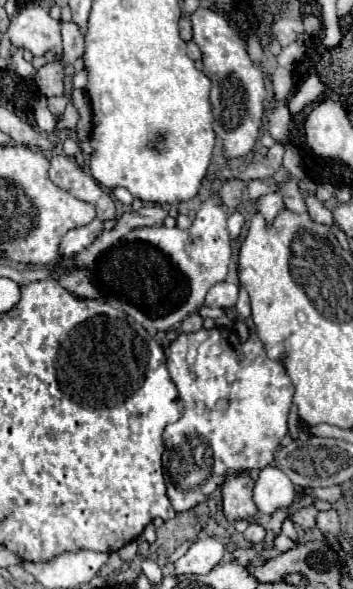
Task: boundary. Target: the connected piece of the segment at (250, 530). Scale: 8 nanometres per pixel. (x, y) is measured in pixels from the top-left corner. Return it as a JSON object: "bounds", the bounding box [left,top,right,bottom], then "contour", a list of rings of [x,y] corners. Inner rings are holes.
{"bounds":[244,522,264,544],"contour":[[[250,522],[248,528],[246,528],[246,532],[244,532],[244,538],[250,544],[258,544],[258,542],[264,540],[264,528],[260,524],[256,524],[256,522]]]}

